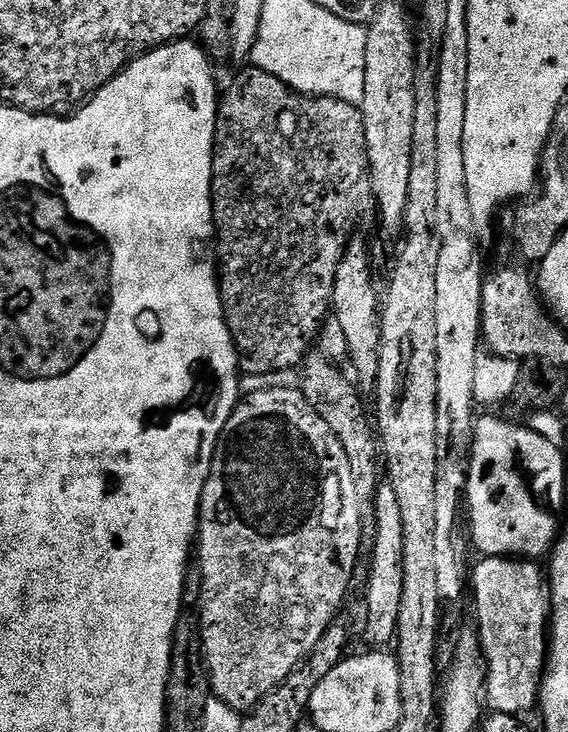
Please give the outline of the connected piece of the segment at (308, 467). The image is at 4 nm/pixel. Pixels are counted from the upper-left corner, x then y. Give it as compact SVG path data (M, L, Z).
M299 387L260 388L243 397L230 414L226 426L216 443L208 481L200 495L200 519L198 521L198 552L200 548L200 602L198 615L200 631L198 648L206 669L211 695L240 714L247 713L266 694L274 691L280 683L295 670L318 646L322 634L337 619L336 614L348 592L356 559L362 556L360 550L360 515L358 498L354 490L354 478L342 442L330 426L315 412L314 407L300 392Z

